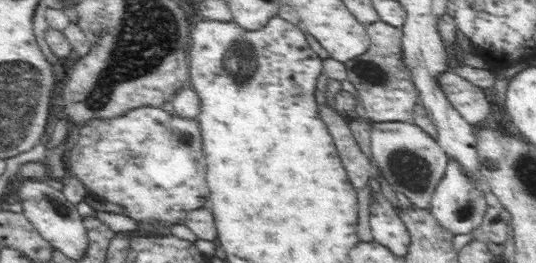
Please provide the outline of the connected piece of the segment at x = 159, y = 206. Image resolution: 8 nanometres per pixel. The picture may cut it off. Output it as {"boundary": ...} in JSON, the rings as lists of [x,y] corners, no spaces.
{"boundary":[[[140,105],[136,110],[130,110],[126,116],[108,120],[95,119],[90,124],[80,126],[78,141],[66,161],[72,175],[76,175],[76,179],[80,179],[86,187],[87,194],[97,194],[104,200],[122,202],[122,214],[133,218],[137,224],[142,221],[154,228],[168,228],[178,222],[184,223],[188,212],[196,206],[204,206],[208,198],[204,152],[200,150],[200,124],[196,119],[172,116],[172,112],[164,112],[161,106],[144,108]]]}

